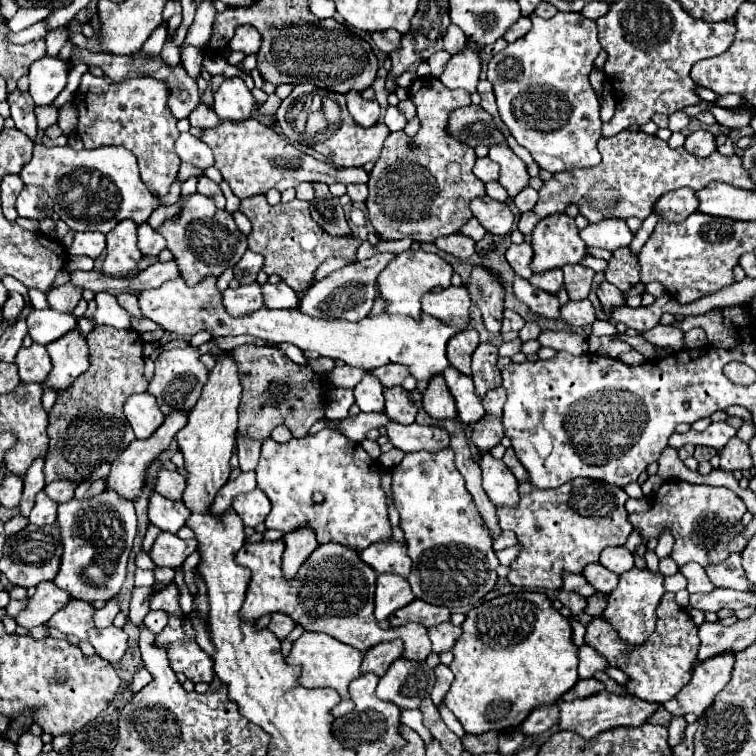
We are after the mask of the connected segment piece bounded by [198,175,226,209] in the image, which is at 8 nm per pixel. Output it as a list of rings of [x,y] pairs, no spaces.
[[[200,175],[200,177],[198,177],[198,193],[202,193],[202,195],[206,195],[206,197],[214,199],[216,207],[218,207],[218,209],[224,209],[226,199],[224,199],[224,195],[222,195],[220,187],[218,187],[214,181],[210,181],[208,177],[204,177],[204,175]]]

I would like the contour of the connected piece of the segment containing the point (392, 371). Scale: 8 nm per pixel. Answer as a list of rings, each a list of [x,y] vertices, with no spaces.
[[[384,365],[384,367],[376,367],[370,371],[374,377],[380,379],[380,383],[384,387],[392,387],[392,385],[400,385],[410,373],[404,365]]]

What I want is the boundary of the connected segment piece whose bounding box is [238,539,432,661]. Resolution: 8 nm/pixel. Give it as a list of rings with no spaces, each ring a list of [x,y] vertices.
[[[278,539],[278,541],[258,541],[258,543],[244,543],[244,547],[238,551],[238,563],[240,565],[246,565],[246,567],[250,567],[250,571],[252,571],[252,581],[250,581],[250,585],[248,585],[248,591],[246,591],[246,601],[244,601],[244,605],[242,605],[242,617],[244,619],[260,619],[262,615],[266,615],[266,613],[284,613],[284,615],[288,615],[288,617],[292,617],[294,619],[294,623],[298,623],[298,625],[302,625],[306,631],[314,631],[314,633],[326,633],[326,635],[330,635],[330,637],[334,637],[334,639],[338,639],[338,641],[342,641],[342,643],[348,643],[348,645],[352,645],[352,647],[356,647],[356,649],[360,649],[360,651],[366,651],[368,647],[374,647],[374,645],[378,645],[380,641],[392,641],[392,639],[402,639],[404,641],[404,655],[402,657],[406,657],[406,659],[418,659],[418,661],[424,661],[426,657],[428,657],[428,653],[432,651],[432,643],[430,643],[430,639],[428,639],[428,633],[426,633],[426,627],[424,625],[418,625],[418,623],[406,623],[406,625],[402,625],[402,627],[398,627],[398,629],[394,629],[394,631],[384,631],[384,629],[380,629],[378,627],[378,623],[376,623],[376,619],[374,619],[374,591],[376,591],[376,573],[374,573],[374,569],[372,567],[368,567],[362,559],[360,559],[360,553],[356,551],[356,549],[352,549],[352,547],[344,547],[344,545],[340,545],[340,543],[322,543],[322,545],[318,545],[312,553],[310,553],[310,557],[302,563],[302,569],[294,575],[294,579],[286,579],[284,577],[284,573],[282,573],[282,553],[284,553],[284,541],[282,539]]]

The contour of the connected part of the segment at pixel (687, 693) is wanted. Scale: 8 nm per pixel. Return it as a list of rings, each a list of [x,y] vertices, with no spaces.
[[[716,655],[714,659],[702,661],[692,675],[692,681],[670,701],[664,703],[664,709],[670,715],[702,715],[706,707],[712,705],[714,697],[728,685],[732,675],[734,655]]]

